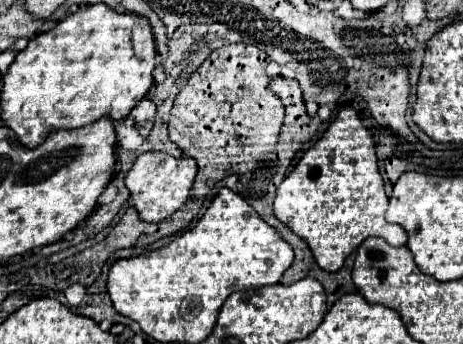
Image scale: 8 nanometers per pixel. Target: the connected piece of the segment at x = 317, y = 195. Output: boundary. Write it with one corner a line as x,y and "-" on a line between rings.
342,109
336,115
328,131
302,155
294,171
282,181
274,199
276,219
290,227
298,237
302,237
310,245
316,263
324,271
338,271
344,265
346,257
368,237
382,237
392,247
406,245
406,231
396,223
386,221
386,209
388,197
384,191
382,175
378,173
374,141
354,109

